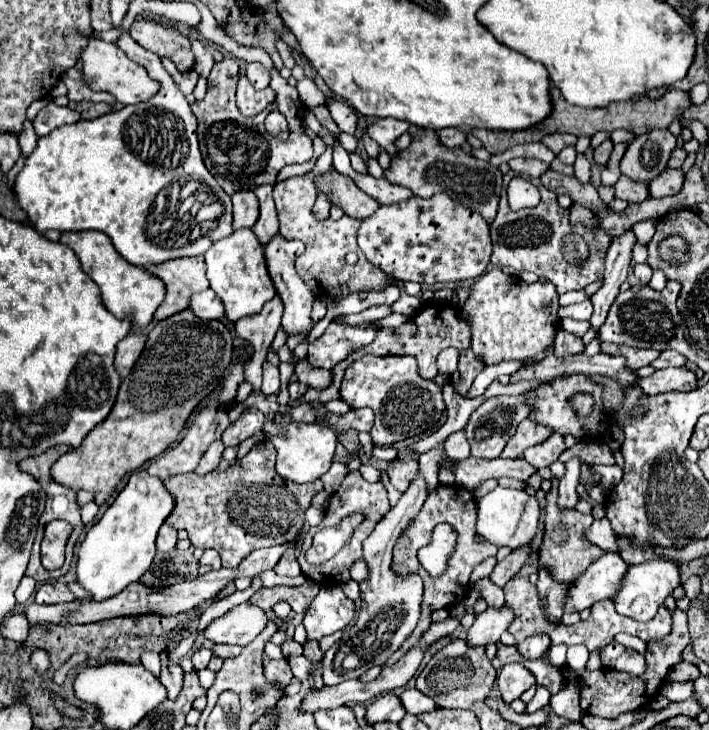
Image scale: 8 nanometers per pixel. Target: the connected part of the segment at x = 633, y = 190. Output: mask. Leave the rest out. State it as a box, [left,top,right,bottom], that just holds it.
[613,176,649,204]

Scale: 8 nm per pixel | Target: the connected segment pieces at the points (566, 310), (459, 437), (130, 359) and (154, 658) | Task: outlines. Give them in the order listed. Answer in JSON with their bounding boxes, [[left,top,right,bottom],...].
[[559,300,593,320],[443,430,469,460],[115,332,147,378],[141,652,161,677]]

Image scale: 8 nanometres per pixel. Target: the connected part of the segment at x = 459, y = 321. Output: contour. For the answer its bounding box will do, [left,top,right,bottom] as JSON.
[297,302,471,404]

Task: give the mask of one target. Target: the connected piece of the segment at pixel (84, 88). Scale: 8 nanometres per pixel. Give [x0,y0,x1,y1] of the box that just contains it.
[61,68,123,110]

